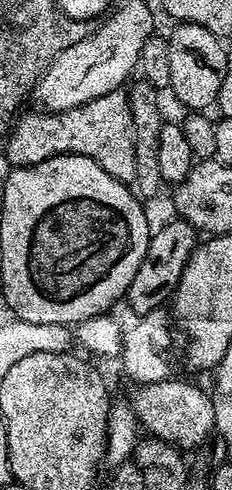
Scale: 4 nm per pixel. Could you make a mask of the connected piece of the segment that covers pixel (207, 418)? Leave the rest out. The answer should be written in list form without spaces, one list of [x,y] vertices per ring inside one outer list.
[[[169,377],[162,381],[146,383],[135,388],[130,406],[136,415],[136,422],[144,427],[149,436],[171,443],[173,447],[187,449],[200,447],[216,430],[212,396],[206,390],[187,383],[184,379]]]

